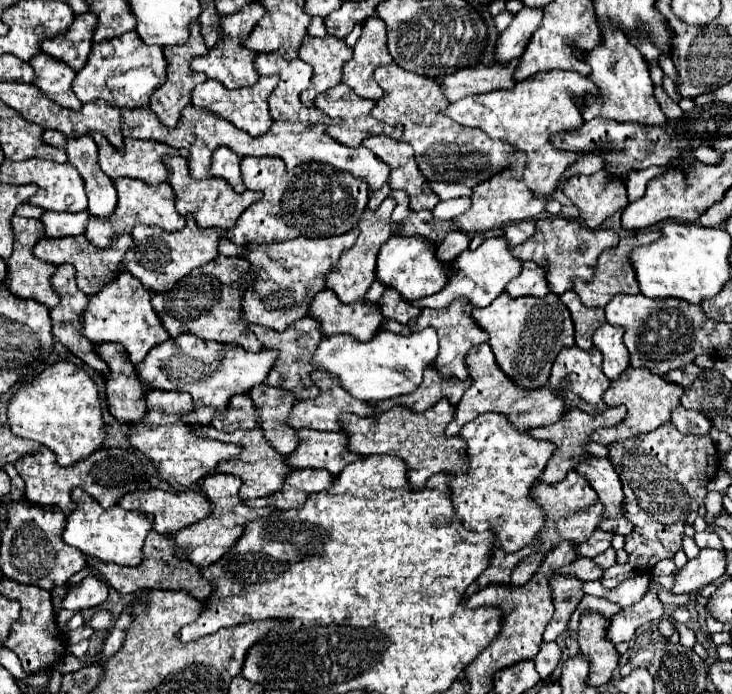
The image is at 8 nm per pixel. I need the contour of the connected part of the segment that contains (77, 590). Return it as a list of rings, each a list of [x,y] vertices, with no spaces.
[[[87,577],[87,579],[83,579],[83,583],[75,585],[67,593],[67,597],[63,601],[63,607],[79,611],[79,609],[85,609],[85,607],[97,607],[105,599],[107,599],[107,587],[99,579]]]

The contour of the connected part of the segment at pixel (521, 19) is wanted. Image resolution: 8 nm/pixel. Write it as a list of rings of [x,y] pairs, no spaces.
[[[523,7],[511,21],[511,25],[501,33],[495,55],[499,63],[509,63],[509,59],[521,57],[529,39],[533,37],[533,31],[541,23],[543,9],[541,7]]]

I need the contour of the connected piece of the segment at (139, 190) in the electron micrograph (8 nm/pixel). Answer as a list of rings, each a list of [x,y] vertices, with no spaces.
[[[123,179],[115,181],[115,189],[119,195],[117,201],[117,209],[113,213],[113,217],[93,217],[93,221],[89,221],[89,229],[85,233],[85,237],[97,245],[97,247],[111,247],[111,241],[115,235],[129,235],[133,231],[133,227],[137,223],[141,225],[149,225],[149,227],[161,227],[163,231],[175,233],[181,231],[185,227],[185,219],[177,213],[175,209],[175,191],[171,189],[169,183],[165,185],[145,185],[143,181],[135,181],[135,179]]]

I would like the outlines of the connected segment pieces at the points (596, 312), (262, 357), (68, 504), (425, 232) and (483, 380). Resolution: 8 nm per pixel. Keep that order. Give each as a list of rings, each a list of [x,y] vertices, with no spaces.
[[[565,291],[561,295],[561,301],[571,311],[573,323],[575,323],[575,345],[581,349],[591,349],[591,337],[595,329],[605,321],[605,313],[599,307],[585,307],[581,305],[575,291]]]
[[[185,333],[177,339],[155,345],[145,361],[137,365],[137,373],[145,383],[153,385],[155,389],[187,391],[195,403],[195,413],[193,417],[189,417],[189,421],[209,425],[215,417],[227,413],[229,403],[235,395],[247,395],[253,387],[261,385],[273,369],[277,357],[279,351],[275,349],[249,353],[237,345],[221,345],[217,341],[205,341]]]
[[[41,447],[37,451],[37,455],[27,455],[27,457],[19,459],[15,463],[15,469],[25,479],[27,501],[37,503],[37,505],[57,505],[65,513],[69,513],[77,507],[77,503],[71,499],[73,487],[81,487],[83,491],[91,493],[91,497],[95,497],[101,503],[101,507],[105,507],[105,509],[117,505],[119,499],[127,493],[151,489],[151,485],[145,477],[145,471],[143,471],[143,463],[137,459],[137,453],[131,449],[101,447],[85,461],[79,461],[77,465],[59,467],[55,461],[55,453],[51,449]]]
[[[391,190],[390,195],[397,205],[402,204],[402,213],[391,215],[391,233],[393,235],[421,235],[429,241],[435,241],[433,231],[433,213],[431,211],[413,211],[409,208],[408,194],[403,190]]]
[[[481,343],[481,345],[477,345],[469,351],[467,367],[469,367],[469,375],[473,379],[473,385],[461,397],[461,401],[455,409],[453,421],[447,425],[445,433],[449,437],[457,435],[461,431],[461,427],[465,423],[473,421],[477,415],[483,415],[483,413],[489,413],[489,411],[505,413],[509,417],[509,421],[513,421],[513,425],[517,425],[517,429],[533,429],[533,427],[549,425],[553,421],[559,421],[567,413],[565,395],[561,391],[553,393],[549,385],[543,385],[543,387],[537,387],[537,389],[523,389],[515,381],[511,381],[501,371],[501,367],[497,365],[489,343]]]

